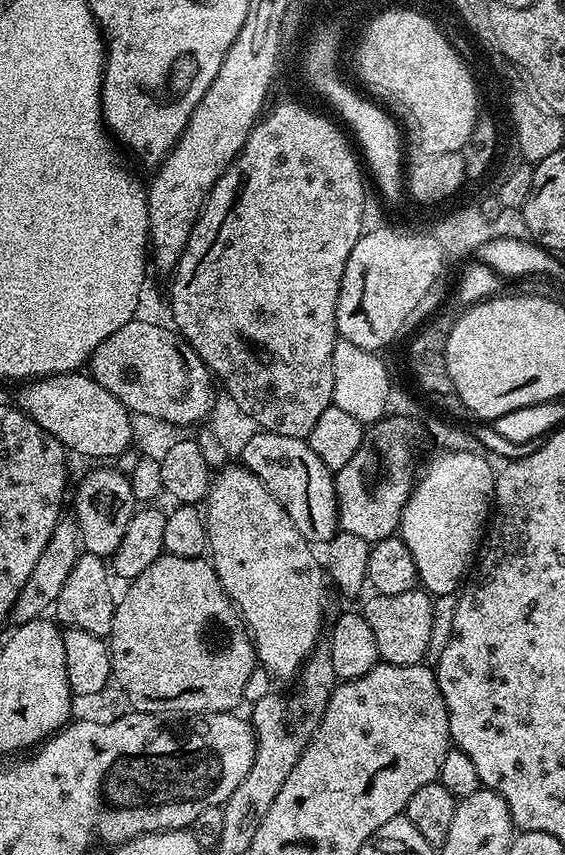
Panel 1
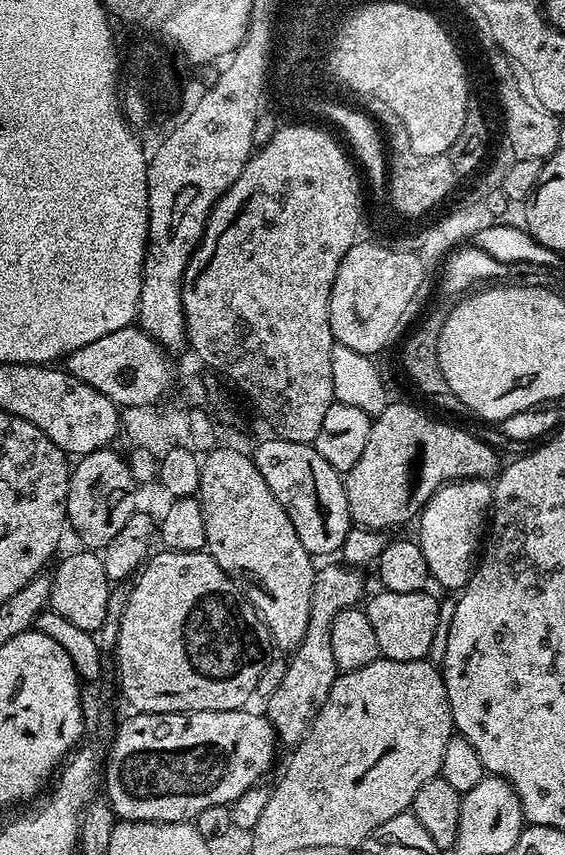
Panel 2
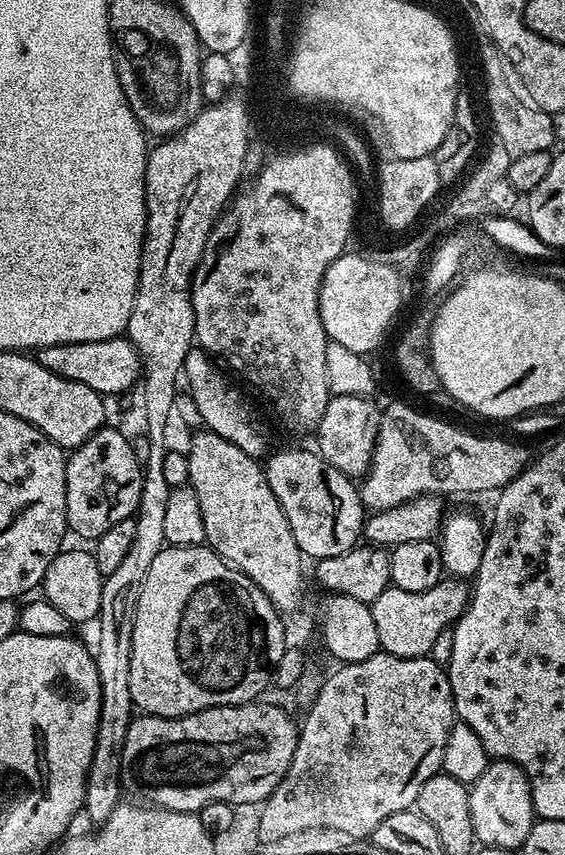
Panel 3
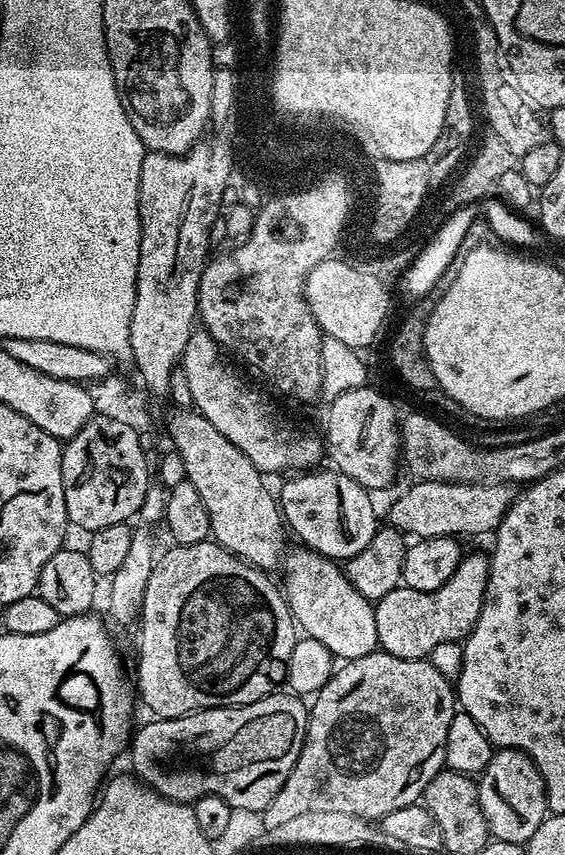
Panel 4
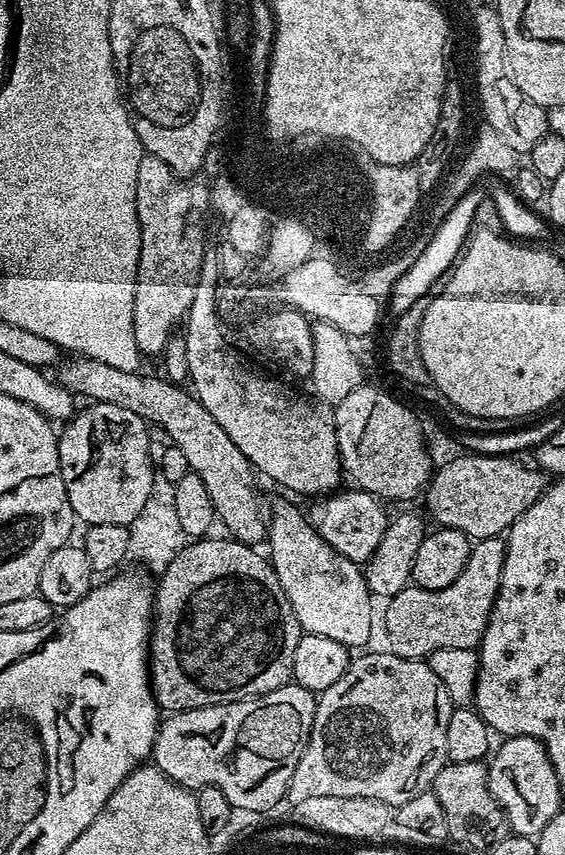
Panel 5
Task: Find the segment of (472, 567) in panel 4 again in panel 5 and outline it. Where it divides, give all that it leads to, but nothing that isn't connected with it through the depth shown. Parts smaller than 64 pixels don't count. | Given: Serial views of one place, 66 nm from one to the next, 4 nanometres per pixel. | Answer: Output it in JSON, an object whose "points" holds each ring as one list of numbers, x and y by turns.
{"points":[[501,537,486,538,475,541,470,550,470,558,466,558,466,566,462,566,462,574,450,582,442,590,426,590,409,586,403,588,398,595,391,597,384,608,384,640,387,651,393,652,398,658,422,660,434,650,476,650,480,647,480,639,488,625,488,619,494,606,494,598,498,594,498,586,502,578,504,550,506,544]]}

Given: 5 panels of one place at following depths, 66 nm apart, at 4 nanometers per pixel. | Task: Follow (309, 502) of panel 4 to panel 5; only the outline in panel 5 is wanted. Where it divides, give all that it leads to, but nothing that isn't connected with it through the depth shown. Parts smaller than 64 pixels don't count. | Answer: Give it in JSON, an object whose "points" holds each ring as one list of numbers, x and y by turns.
{"points":[[337,490,309,503,312,505,306,508,306,515,314,530,322,539,330,542,330,546,334,546,338,554,363,565,374,554,378,542,382,542,382,534,386,530,390,516,389,513,384,513,385,505,370,493,359,490,344,491]]}

